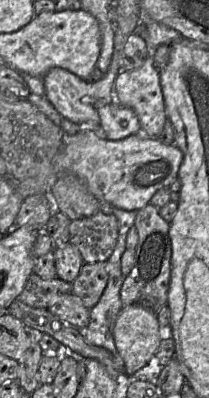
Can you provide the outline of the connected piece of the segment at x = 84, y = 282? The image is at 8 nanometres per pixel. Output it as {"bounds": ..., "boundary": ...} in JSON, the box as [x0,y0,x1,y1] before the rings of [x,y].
{"bounds":[71,261,108,310],"boundary":[[[107,261],[84,263],[71,283],[72,294],[89,310],[100,300],[108,281]]]}

